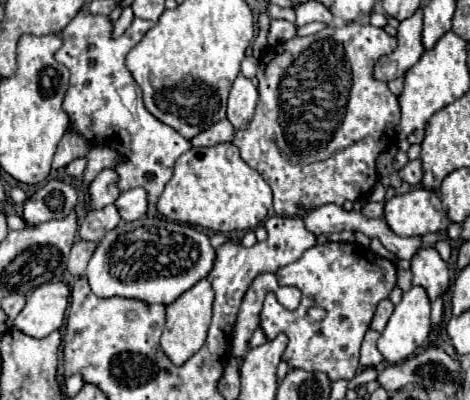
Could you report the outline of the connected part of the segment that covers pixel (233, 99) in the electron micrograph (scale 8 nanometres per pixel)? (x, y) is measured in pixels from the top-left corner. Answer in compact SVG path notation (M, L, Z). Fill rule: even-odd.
M240 74L228 96L228 120L234 126L234 130L242 130L250 124L256 106L258 106L258 90L248 78Z

